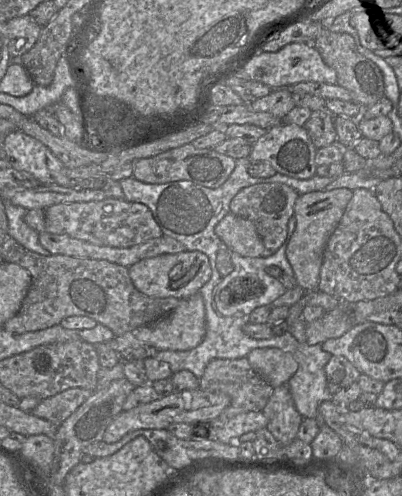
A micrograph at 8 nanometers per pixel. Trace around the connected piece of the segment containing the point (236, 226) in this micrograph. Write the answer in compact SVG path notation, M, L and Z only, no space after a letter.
M231 212L218 222L215 233L230 250L243 257L260 257L265 249L254 224Z

